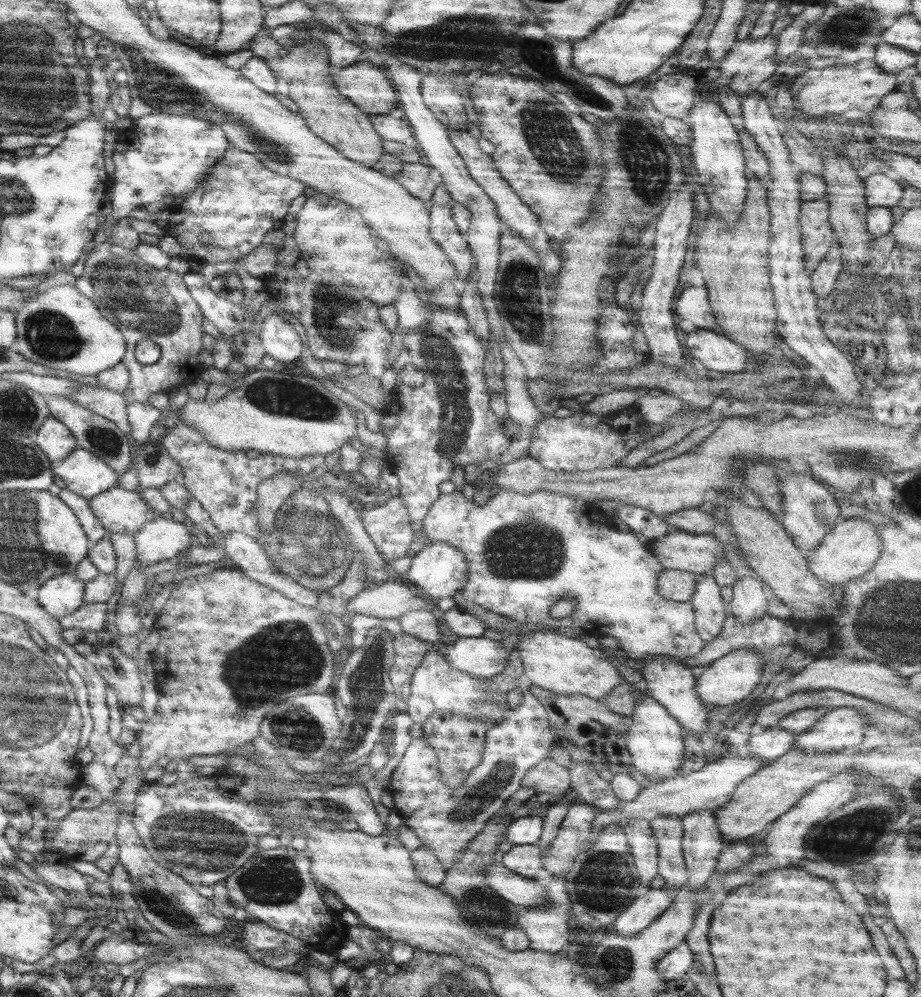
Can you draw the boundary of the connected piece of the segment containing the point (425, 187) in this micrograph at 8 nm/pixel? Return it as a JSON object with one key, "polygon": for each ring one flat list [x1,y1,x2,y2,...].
{"polygon":[[405,162,402,170,393,176,410,195,428,203,441,181,439,172,422,163]]}

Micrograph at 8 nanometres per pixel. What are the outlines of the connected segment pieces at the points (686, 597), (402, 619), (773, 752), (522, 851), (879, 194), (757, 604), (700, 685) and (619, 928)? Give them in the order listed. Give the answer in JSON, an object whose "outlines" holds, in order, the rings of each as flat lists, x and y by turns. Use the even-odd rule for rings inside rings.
{"outlines":[[[664,569,657,578,657,593,666,600,689,602,700,575]],[[413,610,401,614,398,618,402,632,411,634,434,647,441,647,440,624,432,610]],[[753,723,750,731,747,748,752,752,752,756,757,756,766,763,774,762,786,754,792,748,795,739,794,734,778,726,766,727,764,724,757,726]],[[537,844,513,845,503,854,501,864,514,874,534,879,543,868,543,857,543,851]],[[874,173,863,181,865,182,865,197,868,208,890,207,902,198,902,186,894,180,890,180,888,176,884,176,883,173]],[[751,576,738,577,732,587,733,596,725,609,728,617,750,624,767,614,770,594,763,581]],[[749,648,735,650,718,660,702,672,696,680,696,694,699,699,706,705,714,708,717,706,730,706,740,700,744,700,758,686,762,677,763,666,766,657,759,656]],[[656,888,636,898,610,927,610,931,622,938,634,938,636,932,656,921,672,905,675,894,668,888]]]}

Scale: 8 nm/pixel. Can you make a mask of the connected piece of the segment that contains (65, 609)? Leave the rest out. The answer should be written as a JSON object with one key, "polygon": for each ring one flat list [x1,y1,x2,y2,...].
{"polygon":[[76,574,58,575,48,579,38,591,36,599,52,616,60,618,83,605,85,582]]}

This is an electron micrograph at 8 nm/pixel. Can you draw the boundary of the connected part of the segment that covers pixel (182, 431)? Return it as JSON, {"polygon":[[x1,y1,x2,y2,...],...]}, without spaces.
{"polygon":[[178,422,174,428,160,439,166,453,181,467,179,480,188,492,202,505,212,519,216,531,224,533,244,533,250,537,260,536,259,522,256,516,257,486,263,480,278,473,290,472,307,476,311,471,325,464,320,455,290,459,269,456,260,453,258,458,248,458,246,452,224,452,214,448,200,432,190,430,184,422]]}

